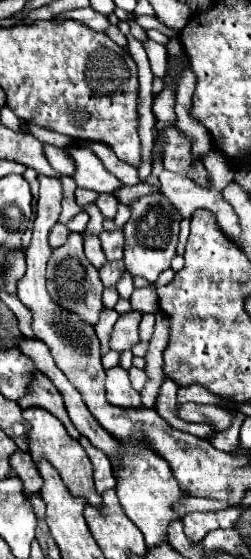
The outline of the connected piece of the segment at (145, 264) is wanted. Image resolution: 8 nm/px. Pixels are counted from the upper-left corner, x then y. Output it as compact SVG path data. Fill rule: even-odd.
M160 194L142 196L132 204L132 218L122 228L126 246L124 246L124 264L132 276L140 276L154 284L166 268L170 268L170 260L176 256L176 242L178 242L178 226L180 214L172 208L170 200Z

